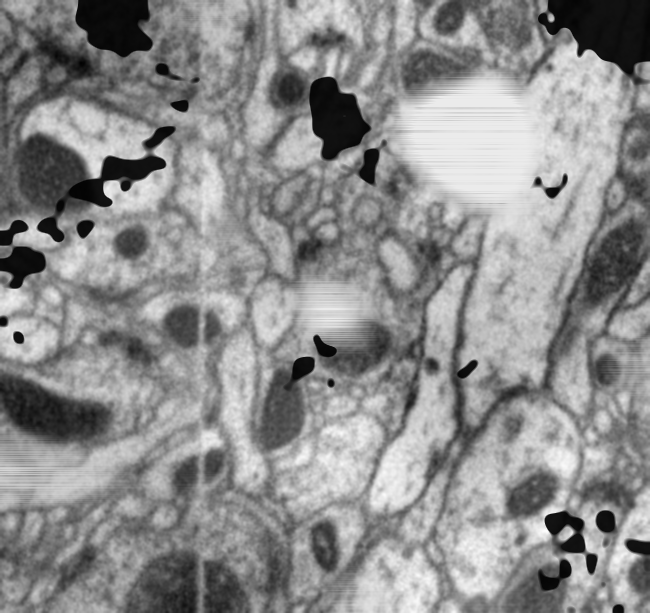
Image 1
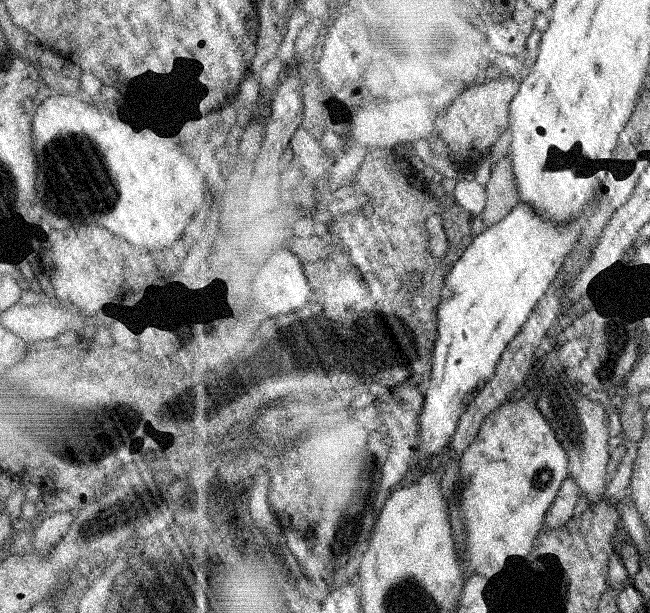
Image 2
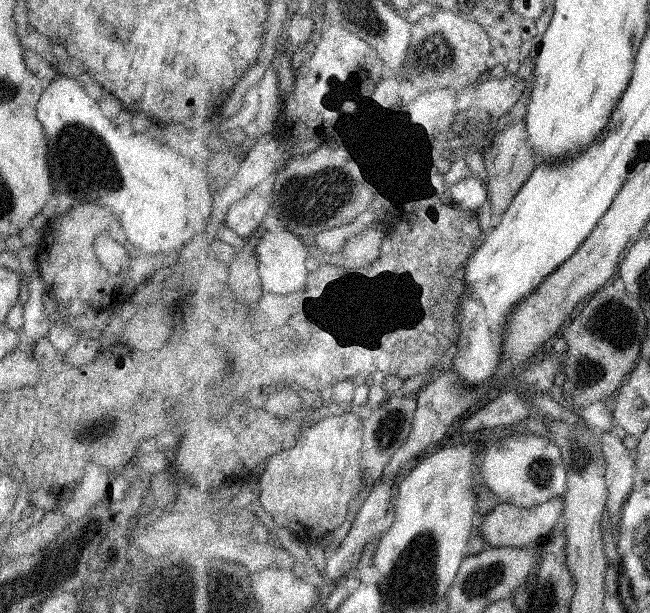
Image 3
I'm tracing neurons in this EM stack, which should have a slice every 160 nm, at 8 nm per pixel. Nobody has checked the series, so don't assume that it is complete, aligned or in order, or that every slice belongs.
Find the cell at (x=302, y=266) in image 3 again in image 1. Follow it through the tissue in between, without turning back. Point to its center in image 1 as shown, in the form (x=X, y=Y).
(x=275, y=304)

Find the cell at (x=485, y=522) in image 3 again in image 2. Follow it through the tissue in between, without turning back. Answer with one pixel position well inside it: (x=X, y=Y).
(x=562, y=512)

